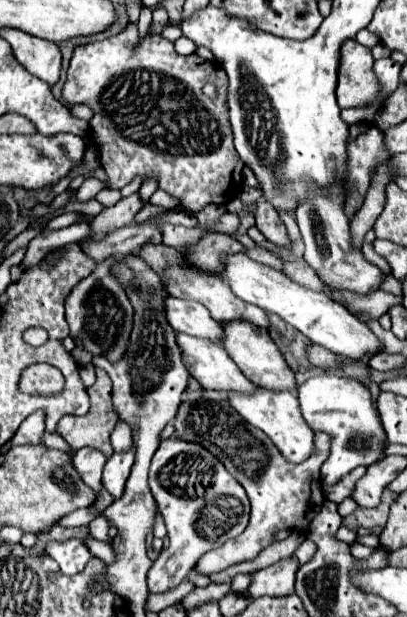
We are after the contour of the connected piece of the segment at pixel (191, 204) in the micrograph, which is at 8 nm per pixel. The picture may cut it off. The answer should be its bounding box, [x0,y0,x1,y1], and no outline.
[62,23,242,213]

